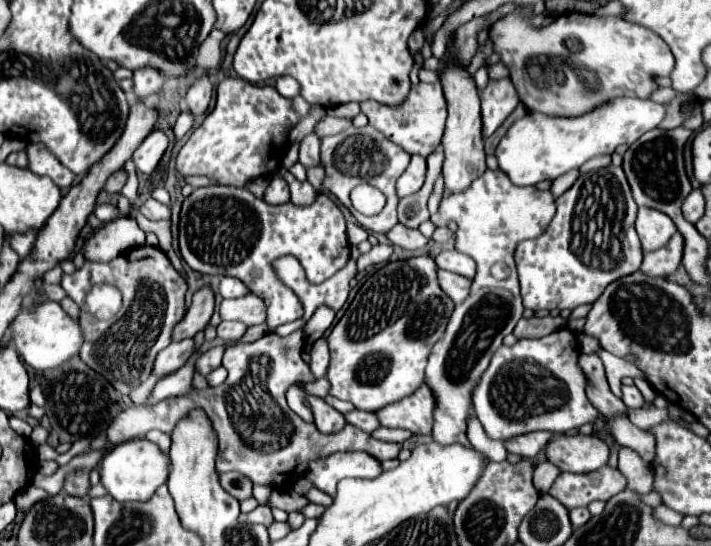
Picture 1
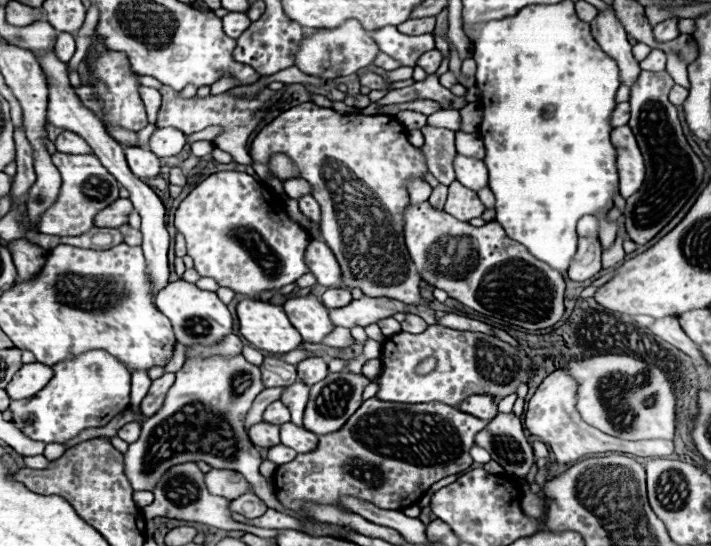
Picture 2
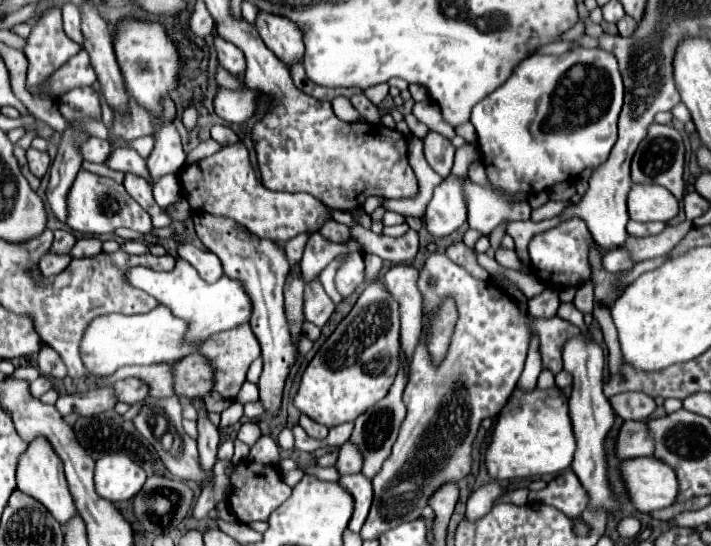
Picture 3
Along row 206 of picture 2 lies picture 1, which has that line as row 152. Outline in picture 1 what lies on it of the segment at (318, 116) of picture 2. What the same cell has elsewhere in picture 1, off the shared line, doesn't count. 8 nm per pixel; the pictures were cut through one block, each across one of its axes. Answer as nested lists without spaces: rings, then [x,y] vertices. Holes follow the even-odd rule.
[[[352,126],[346,132],[340,132],[330,138],[322,138],[322,166],[326,170],[324,190],[332,192],[352,212],[352,216],[360,222],[360,226],[370,232],[386,234],[388,230],[392,230],[396,226],[398,198],[394,192],[394,184],[396,184],[398,176],[406,170],[408,162],[410,162],[410,154],[404,152],[400,146],[392,144],[382,132],[376,132],[376,128],[372,128],[372,126],[364,126],[364,128]],[[362,182],[368,182],[370,186],[378,188],[388,198],[384,210],[376,216],[364,216],[358,210],[354,210],[350,204],[350,190]]]

